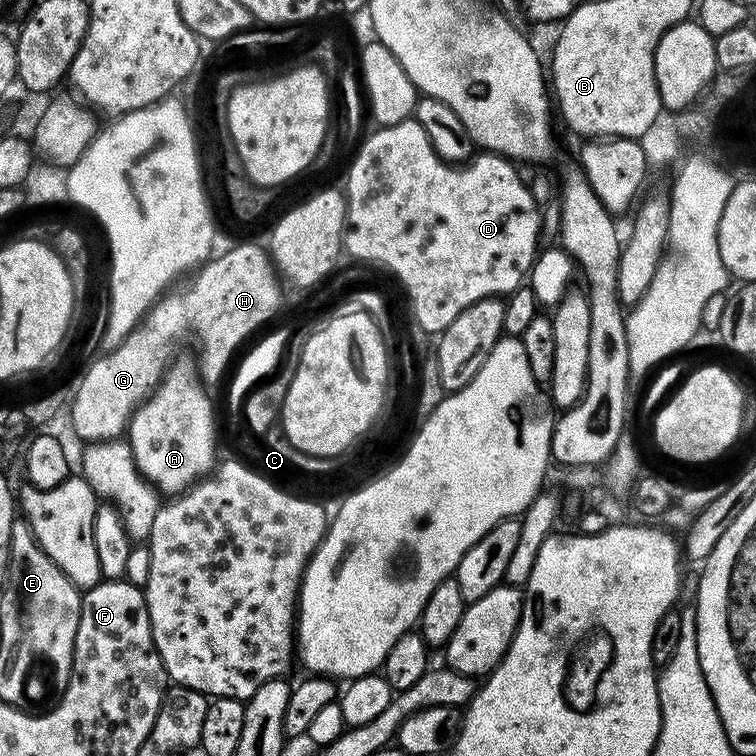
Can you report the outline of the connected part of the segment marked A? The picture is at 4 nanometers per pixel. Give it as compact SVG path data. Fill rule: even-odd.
M174 364L164 374L160 385L153 390L152 395L136 409L128 421L126 439L132 447L132 457L140 475L161 493L183 494L197 480L209 475L216 467L218 459L218 443L212 439L212 418L217 409L212 404L210 392L204 386L196 385L196 376L191 375L191 369L182 366L178 369Z

